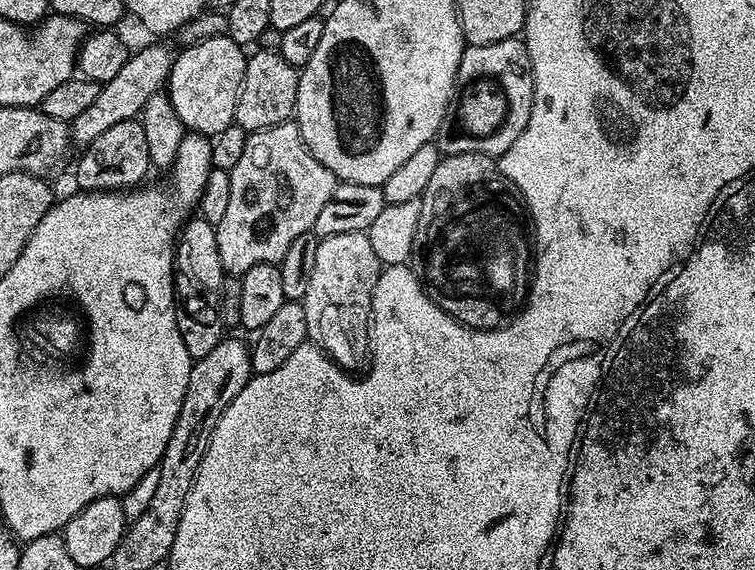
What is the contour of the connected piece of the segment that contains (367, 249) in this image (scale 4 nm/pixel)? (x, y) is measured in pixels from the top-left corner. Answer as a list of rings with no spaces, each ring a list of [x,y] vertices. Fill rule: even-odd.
[[[367,232],[323,237],[318,246],[318,255],[314,258],[310,286],[306,289],[302,301],[306,310],[306,326],[316,328],[316,320],[320,320],[320,312],[324,312],[324,308],[332,308],[332,304],[348,304],[348,308],[353,310],[371,309],[374,286],[378,282],[381,271],[380,259],[370,246]]]

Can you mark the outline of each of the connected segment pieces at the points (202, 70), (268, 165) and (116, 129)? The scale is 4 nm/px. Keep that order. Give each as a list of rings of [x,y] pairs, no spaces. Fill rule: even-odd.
[[[224,35],[206,38],[180,53],[173,59],[172,73],[168,75],[168,97],[188,132],[211,138],[234,124],[235,107],[246,70],[245,49]]]
[[[295,119],[247,133],[242,156],[230,171],[230,202],[226,215],[222,217],[222,222],[214,226],[218,238],[218,254],[222,254],[225,273],[242,274],[250,270],[250,266],[259,264],[279,265],[286,250],[290,250],[290,242],[302,234],[312,232],[314,218],[318,218],[322,206],[330,202],[337,183],[334,173],[322,166],[322,162],[318,162],[318,158],[314,158],[311,150],[304,145]]]
[[[139,119],[117,122],[110,130],[103,131],[94,142],[83,149],[76,164],[77,189],[86,192],[118,192],[131,190],[150,171],[145,131]]]

